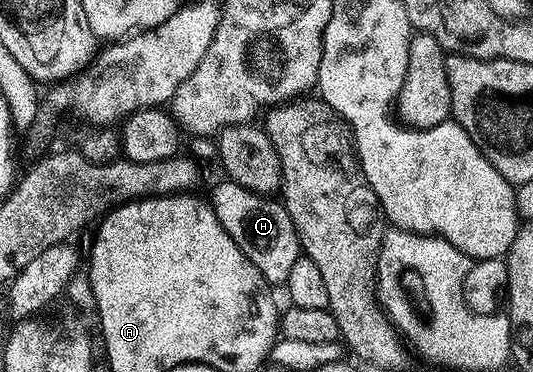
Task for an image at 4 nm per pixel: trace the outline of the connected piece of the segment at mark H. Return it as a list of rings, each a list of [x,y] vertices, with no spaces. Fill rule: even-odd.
[[[221,179],[214,187],[211,204],[219,223],[223,223],[223,231],[235,239],[243,255],[255,263],[266,282],[270,286],[284,286],[291,275],[291,267],[295,267],[303,255],[291,215],[287,215],[284,204],[277,199],[266,199],[255,191],[247,191],[247,187],[239,187],[239,183],[228,179]]]

